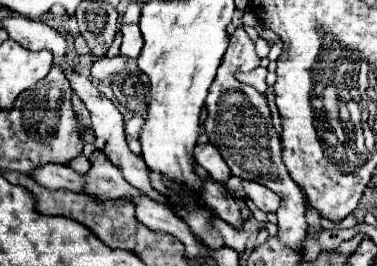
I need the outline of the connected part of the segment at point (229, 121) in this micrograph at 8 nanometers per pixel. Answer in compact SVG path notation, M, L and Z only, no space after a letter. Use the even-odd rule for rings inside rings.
M239 27L229 41L231 43L225 51L225 57L217 69L217 77L211 85L207 101L205 101L205 107L209 113L205 119L207 137L221 151L221 155L227 161L233 175L237 175L241 179L257 181L281 197L281 207L277 211L279 237L289 247L301 247L303 239L307 235L305 195L285 169L285 163L281 159L281 141L273 127L271 111L263 99L263 95L255 87L245 85L245 83L237 81L237 77L235 77L239 67L243 67L243 63L247 63L243 57L243 51L255 51L255 43L247 37L243 27Z

